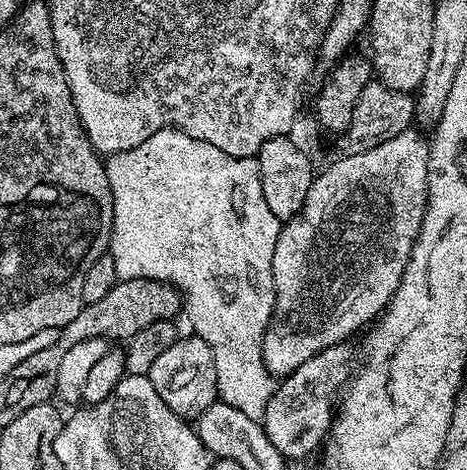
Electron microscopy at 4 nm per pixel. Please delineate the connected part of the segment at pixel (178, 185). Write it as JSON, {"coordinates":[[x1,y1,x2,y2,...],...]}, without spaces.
{"coordinates":[[162,128,157,130,157,134,153,134,149,138,145,138,145,142,141,142,141,146,133,146,133,150,125,150,118,152,115,156,108,156,105,160,107,166,107,177,109,178,109,186,113,194,113,226,111,227,111,242,109,251,113,262,117,262,117,274,120,280,132,280,133,278,149,278,150,280,159,280,162,284,172,284,178,288,180,296,183,297,183,307,185,309,185,317,191,323,190,331,194,335,199,336,209,346,209,350,213,354,213,363,216,367,216,390,218,392,218,399,229,406,237,406,237,410,241,410,241,414,249,414,249,418,257,421,262,421,265,414,266,403,269,398,273,397,277,387,276,377,268,372,265,362,263,361,263,335,271,321,273,314,273,306,275,305,275,287,273,286,273,249,277,246,277,238,279,237,279,230,281,221,275,217,273,210,269,210,268,204,265,203,265,194,261,194,261,174,259,173,259,162,255,156,230,156,225,154,225,150,217,150,217,146,209,146,209,142,201,142,197,138,193,138,189,134,185,134,181,128]]}

